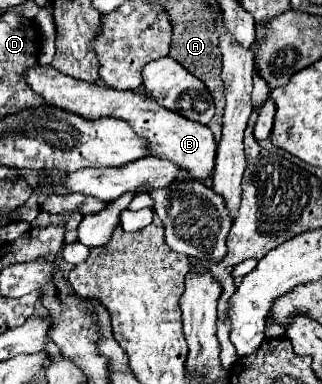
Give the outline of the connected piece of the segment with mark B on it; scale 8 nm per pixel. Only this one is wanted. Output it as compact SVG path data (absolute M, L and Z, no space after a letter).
M34 65L26 73L28 85L42 95L50 105L58 109L68 109L70 113L76 113L84 119L102 119L102 117L114 117L126 121L136 135L152 141L152 155L156 157L172 157L178 165L184 165L184 169L192 169L196 177L208 177L208 173L214 171L214 159L216 159L216 143L214 135L206 125L200 125L196 121L188 121L180 117L178 113L172 113L158 105L156 101L134 93L134 91L112 91L100 83L84 83L76 81L54 67L40 67Z

